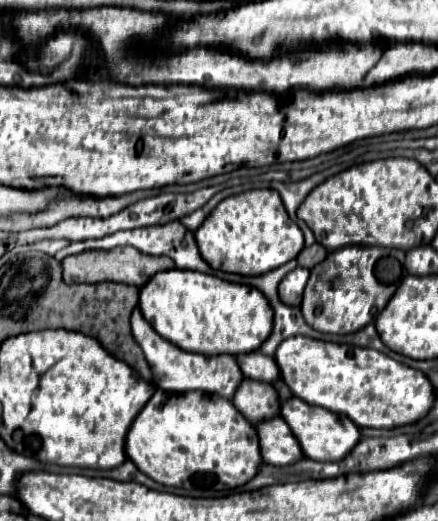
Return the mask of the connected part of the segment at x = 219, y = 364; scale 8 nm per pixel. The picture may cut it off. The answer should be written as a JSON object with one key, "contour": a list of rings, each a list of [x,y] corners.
{"contour":[[[134,308],[134,312],[132,312],[132,336],[140,344],[140,348],[144,350],[144,356],[146,356],[150,370],[152,370],[152,382],[160,390],[166,390],[166,392],[202,390],[202,392],[218,394],[218,396],[230,400],[234,390],[238,388],[238,384],[244,378],[238,368],[236,358],[230,354],[222,354],[222,358],[218,358],[218,356],[206,356],[206,354],[178,350],[178,346],[166,342],[160,334],[156,334],[156,330],[142,318],[138,308]]]}

